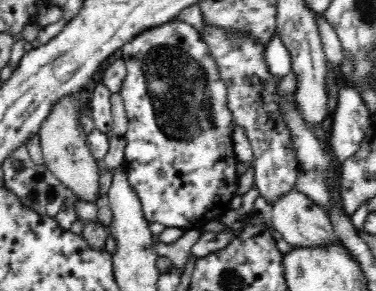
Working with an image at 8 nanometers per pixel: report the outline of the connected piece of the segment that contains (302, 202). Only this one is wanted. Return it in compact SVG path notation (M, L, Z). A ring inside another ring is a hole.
M291 188L291 190L283 191L277 198L271 199L270 204L273 209L273 228L281 233L290 246L310 246L311 243L338 238L328 212L310 196Z

